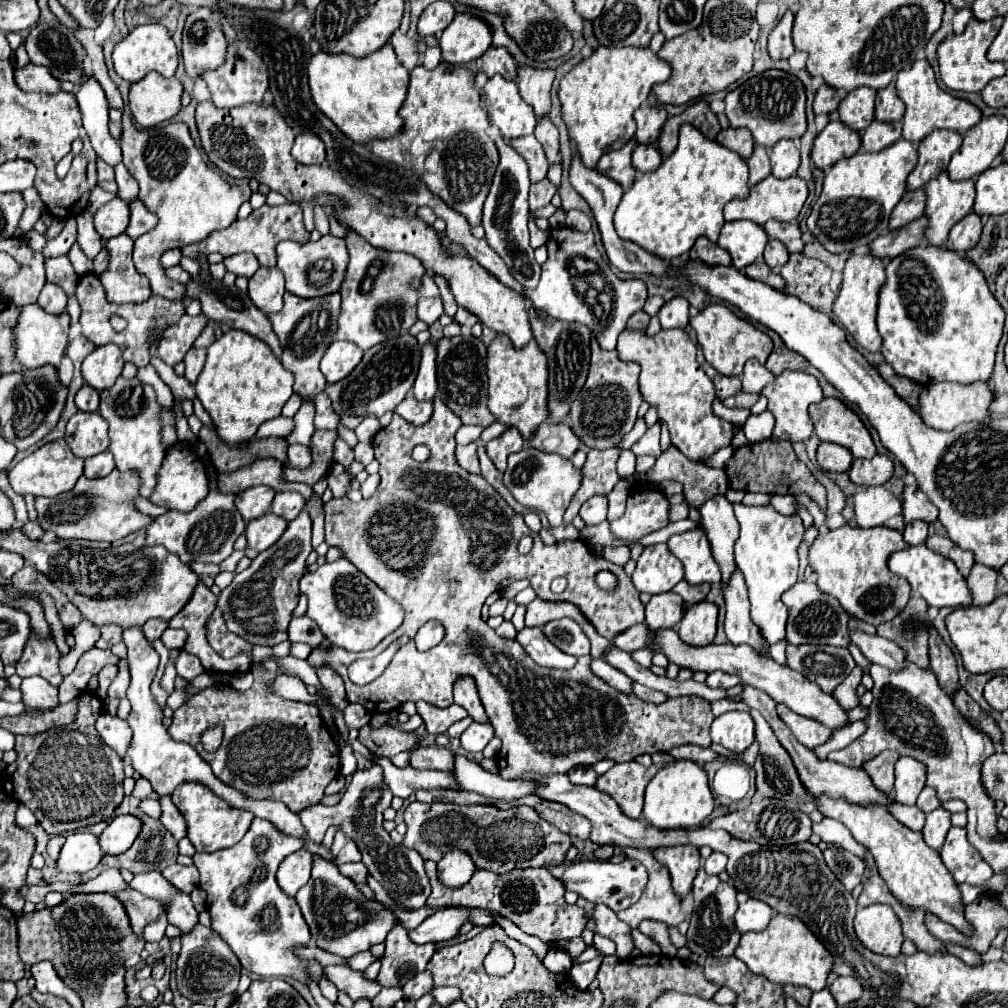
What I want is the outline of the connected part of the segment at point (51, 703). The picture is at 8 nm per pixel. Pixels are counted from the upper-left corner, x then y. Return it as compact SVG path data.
M27 677L27 679L23 679L21 693L23 693L23 703L27 705L25 711L53 709L59 703L57 687L49 685L43 677Z

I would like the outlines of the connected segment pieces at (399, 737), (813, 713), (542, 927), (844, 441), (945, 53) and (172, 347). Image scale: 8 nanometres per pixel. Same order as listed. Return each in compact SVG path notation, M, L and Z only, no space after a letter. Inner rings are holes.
M389 725L383 727L361 727L359 729L359 741L375 755L375 757L387 757L393 759L399 751L405 751L409 747L413 747L419 737L417 733L405 733L399 729L393 729Z
M663 629L663 631L655 631L655 651L661 651L667 655L667 659L679 667L691 669L691 671L725 671L725 673L733 673L741 679L743 685L751 685L751 687L761 689L775 699L777 703L785 703L789 709L793 709L799 715L805 717L813 717L817 721L821 721L823 725L827 725L829 729L837 729L843 727L849 719L845 715L845 711L839 707L839 703L823 693L817 685L813 685L813 681L809 681L807 677L801 677L801 673L775 663L771 657L757 657L757 653L753 653L753 649L749 649L747 645L733 645L733 643L725 643L725 645L705 645L705 647L691 647L685 645L679 635L673 629Z
M425 861L425 871L431 881L431 895L427 899L429 907L447 907L451 903L461 903L463 907L485 907L493 909L505 919L513 921L527 935L535 935L543 941L559 941L579 937L585 929L587 915L577 905L567 905L563 899L565 887L547 869L515 869L505 875L495 875L491 871L475 871L471 881L459 889L449 889L437 881L437 867L433 861Z
M827 397L809 405L809 415L815 423L815 435L821 441L847 447L853 457L875 457L875 443L863 421L837 397Z
M975 17L967 23L965 31L959 35L949 35L941 41L937 49L939 57L939 75L941 81L953 91L981 91L991 79L1001 77L1005 73L1005 65L999 61L987 59L987 49L999 33L1003 17L995 17L993 21L977 21Z
M187 313L181 315L181 319L173 325L169 325L169 329L165 329L165 333L161 335L159 341L159 357L167 363L167 365L175 365L179 361L183 361L185 353L191 349L193 341L201 335L201 331L207 327L209 317L205 317L203 313L199 313L197 317L191 317Z

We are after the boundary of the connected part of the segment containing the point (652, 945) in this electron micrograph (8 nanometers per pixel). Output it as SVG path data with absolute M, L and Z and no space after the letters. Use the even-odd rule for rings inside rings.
M638 928L633 929L632 939L643 955L659 955L661 952L660 946L650 937L643 935Z

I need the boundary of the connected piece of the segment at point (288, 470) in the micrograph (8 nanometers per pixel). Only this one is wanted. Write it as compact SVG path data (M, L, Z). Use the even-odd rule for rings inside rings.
M315 431L313 443L311 443L313 465L307 471L299 471L287 463L285 465L285 479L287 481L303 481L313 487L323 475L327 475L327 469L331 467L335 437L337 437L337 431Z

